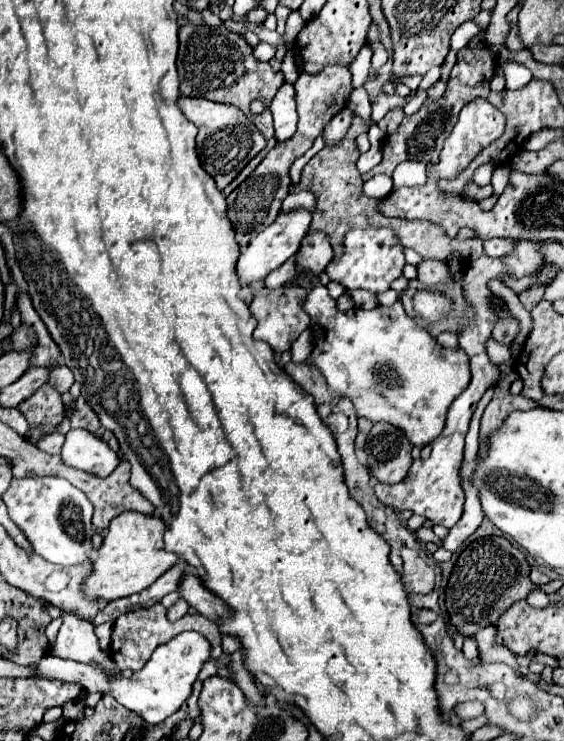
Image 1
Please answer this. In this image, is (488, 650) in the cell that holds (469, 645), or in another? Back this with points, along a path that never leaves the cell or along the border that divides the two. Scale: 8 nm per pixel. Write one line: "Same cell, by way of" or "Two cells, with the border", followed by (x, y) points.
Two cells, with the border (475, 638), (479, 657), (482, 663)

